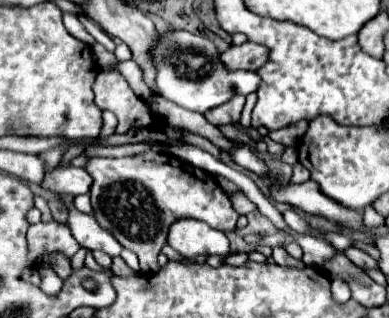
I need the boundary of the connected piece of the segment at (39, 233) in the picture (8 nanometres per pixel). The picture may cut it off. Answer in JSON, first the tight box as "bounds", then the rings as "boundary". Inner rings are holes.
{"bounds":[28,218,80,260],"boundary":[[[52,218],[50,222],[38,222],[28,228],[28,260],[36,260],[36,256],[48,250],[60,250],[68,258],[80,250],[66,222]]]}

